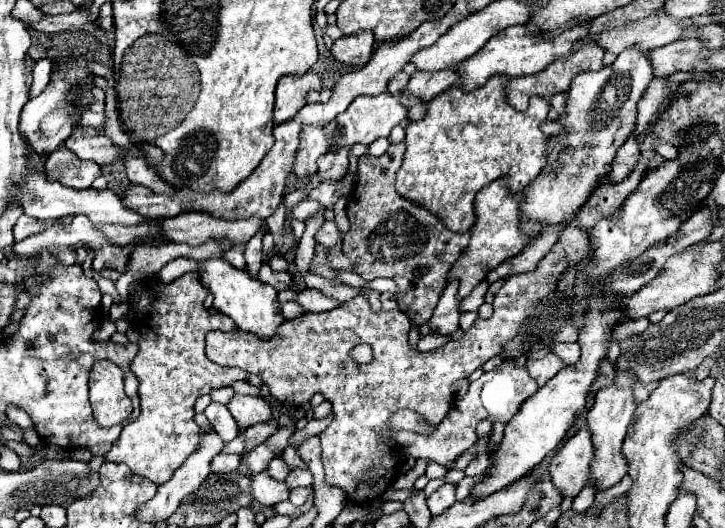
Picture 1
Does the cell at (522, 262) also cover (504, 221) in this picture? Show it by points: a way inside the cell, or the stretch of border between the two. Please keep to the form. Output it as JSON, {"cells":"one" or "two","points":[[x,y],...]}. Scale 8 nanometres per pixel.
{"cells":"two","points":[[486,280],[490,271],[496,269],[506,259],[518,255],[532,239]]}

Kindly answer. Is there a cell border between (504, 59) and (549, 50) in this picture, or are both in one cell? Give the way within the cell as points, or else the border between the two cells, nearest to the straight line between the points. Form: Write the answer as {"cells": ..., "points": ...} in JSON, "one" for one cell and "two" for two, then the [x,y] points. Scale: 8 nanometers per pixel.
{"cells":"one","points":[[526,54]]}

